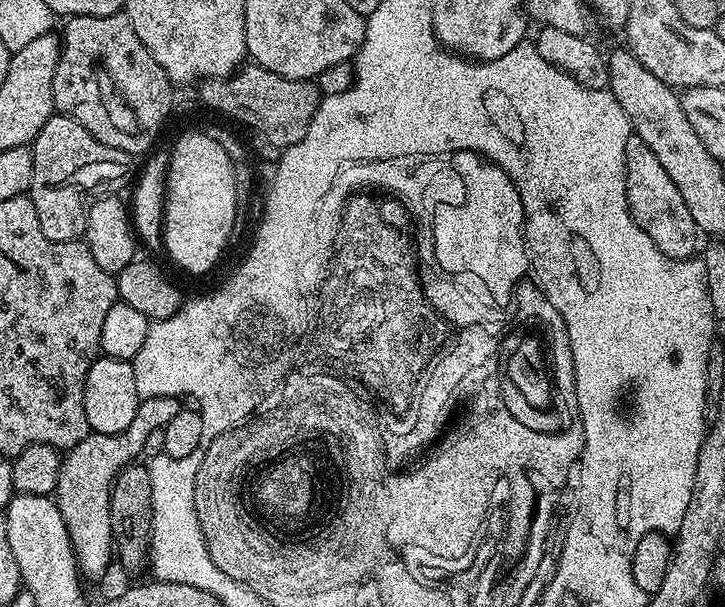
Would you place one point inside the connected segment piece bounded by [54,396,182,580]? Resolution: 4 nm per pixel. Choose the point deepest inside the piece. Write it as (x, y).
(87, 471)

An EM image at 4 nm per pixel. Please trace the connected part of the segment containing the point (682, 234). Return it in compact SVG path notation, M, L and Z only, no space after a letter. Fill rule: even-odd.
M635 134L626 142L626 198L628 212L650 234L650 242L675 260L686 260L697 255L696 236L698 229L694 218L690 218L690 210L686 210L686 202L682 194L678 194L678 186L670 179L670 174L654 158L654 150L642 142Z

